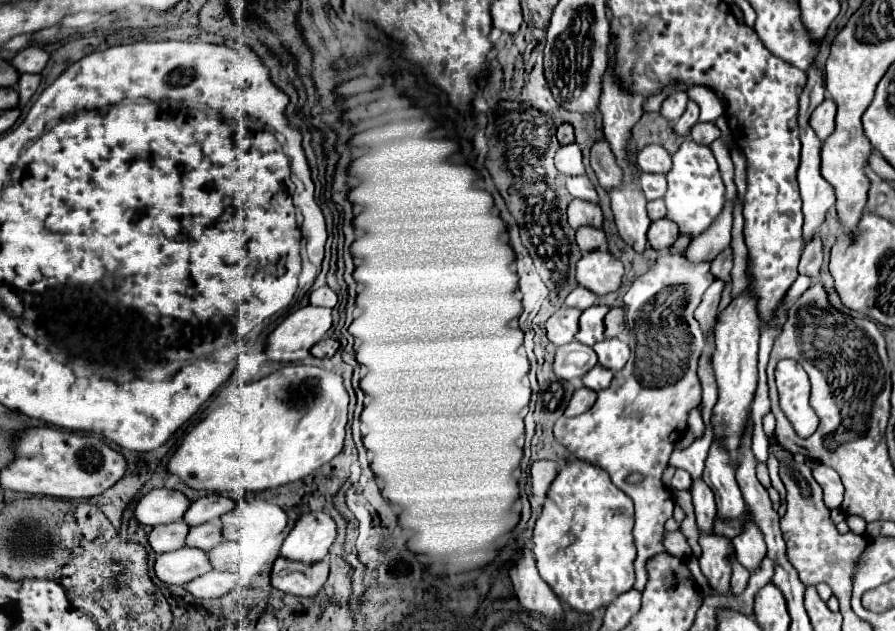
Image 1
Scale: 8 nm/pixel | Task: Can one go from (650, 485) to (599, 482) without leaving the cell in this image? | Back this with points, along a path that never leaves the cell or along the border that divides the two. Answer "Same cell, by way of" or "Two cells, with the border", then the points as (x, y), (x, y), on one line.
Two cells, with the border (569, 459), (580, 460), (603, 469), (610, 476), (612, 483), (630, 497), (635, 509), (635, 525), (632, 531), (635, 539)

